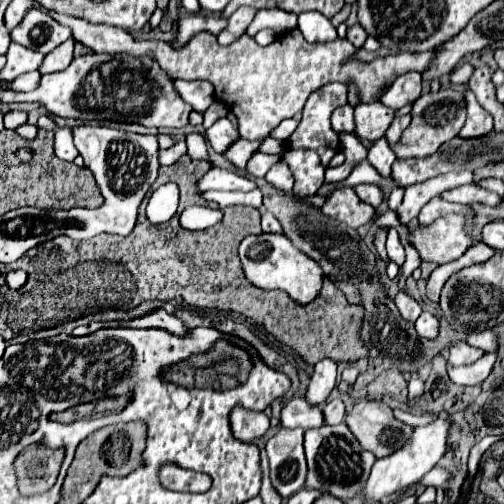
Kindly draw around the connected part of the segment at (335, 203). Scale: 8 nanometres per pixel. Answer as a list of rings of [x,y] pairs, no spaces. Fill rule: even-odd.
[[[342,187],[331,193],[321,212],[330,219],[346,223],[352,229],[368,225],[376,217],[376,209],[364,203],[358,195],[354,195],[353,187]]]

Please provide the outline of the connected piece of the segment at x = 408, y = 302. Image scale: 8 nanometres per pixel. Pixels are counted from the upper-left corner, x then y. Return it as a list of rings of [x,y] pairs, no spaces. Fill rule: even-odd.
[[[398,291],[394,301],[396,301],[398,309],[400,309],[400,315],[404,315],[404,319],[408,319],[408,321],[416,321],[418,315],[422,313],[422,307],[418,305],[418,301],[412,299],[406,291]]]

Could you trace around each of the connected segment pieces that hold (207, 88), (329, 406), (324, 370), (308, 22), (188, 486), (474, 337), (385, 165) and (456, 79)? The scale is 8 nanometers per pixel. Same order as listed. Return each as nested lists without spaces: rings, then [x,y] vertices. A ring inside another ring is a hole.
[[[174,79],[174,89],[198,113],[204,113],[210,107],[210,103],[214,101],[214,87],[208,81],[200,81],[200,79],[196,79],[196,81]]]
[[[332,399],[324,405],[324,415],[326,415],[326,423],[330,425],[336,425],[336,423],[342,423],[344,421],[344,415],[346,415],[346,409],[344,409],[344,403],[340,399]]]
[[[322,359],[316,363],[306,399],[308,403],[324,403],[336,385],[336,361]]]
[[[304,11],[298,15],[298,25],[308,43],[324,43],[334,41],[338,37],[336,27],[332,27],[330,19],[320,11]]]
[[[164,463],[158,477],[166,489],[178,492],[204,493],[212,485],[212,479],[209,475],[184,469],[176,463]]]
[[[484,331],[484,333],[470,333],[468,343],[472,347],[480,347],[484,351],[494,351],[496,349],[496,333],[494,331]]]
[[[386,137],[376,139],[368,149],[368,161],[380,171],[380,175],[390,175],[390,167],[394,163],[394,159],[396,159],[396,153],[388,145]]]
[[[462,63],[462,65],[458,65],[458,67],[452,71],[450,81],[456,83],[456,85],[464,85],[464,83],[470,81],[472,73],[474,73],[474,67],[472,67],[470,63]]]

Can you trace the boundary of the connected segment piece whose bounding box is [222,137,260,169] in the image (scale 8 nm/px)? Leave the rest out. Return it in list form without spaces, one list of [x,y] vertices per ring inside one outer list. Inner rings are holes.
[[[236,139],[222,155],[230,161],[230,163],[234,163],[238,169],[244,169],[246,167],[246,161],[250,159],[250,155],[254,153],[254,151],[258,151],[258,145],[260,145],[260,141],[246,141],[246,139]]]

